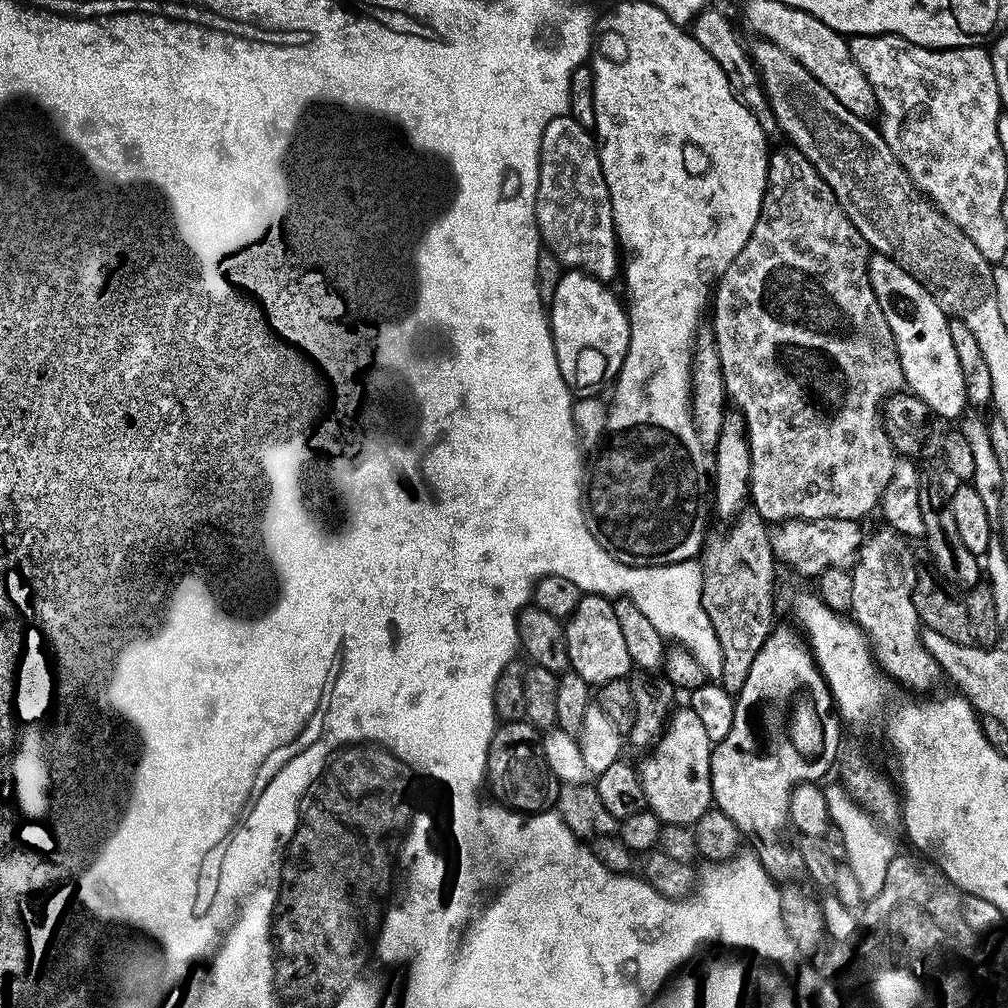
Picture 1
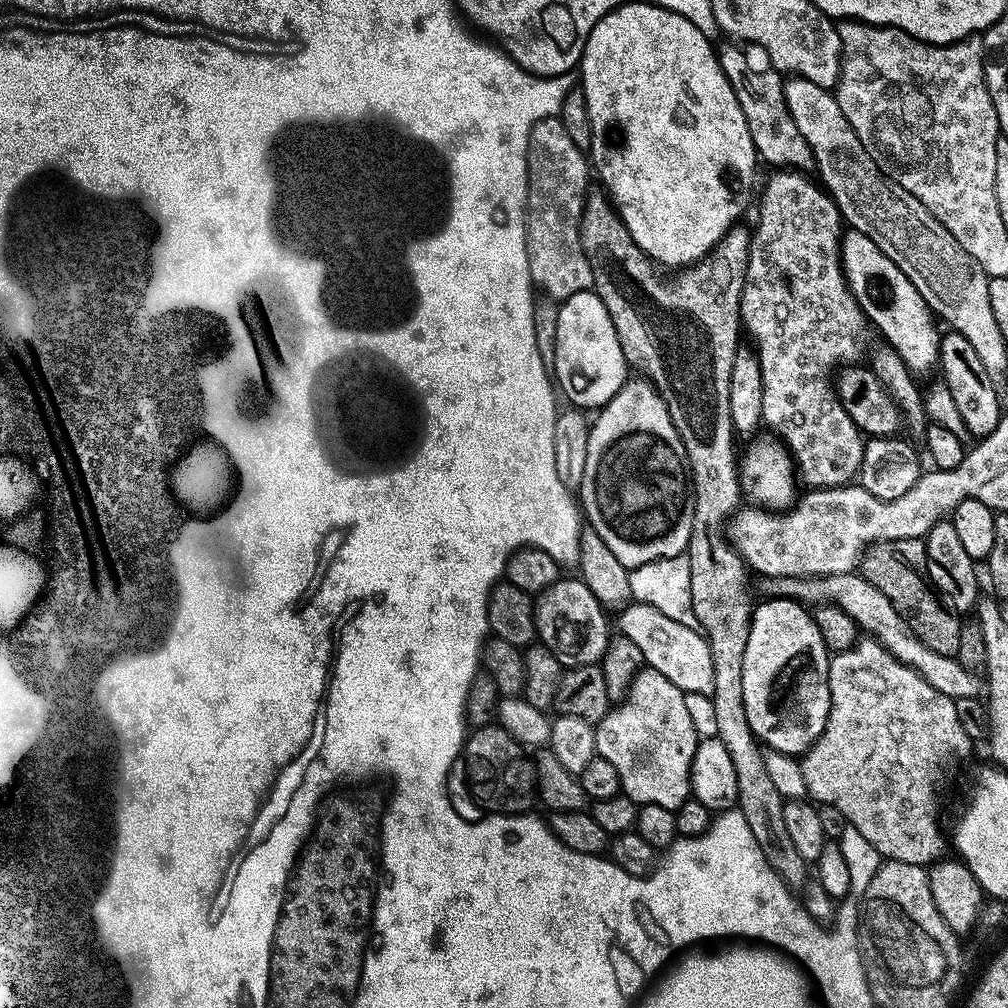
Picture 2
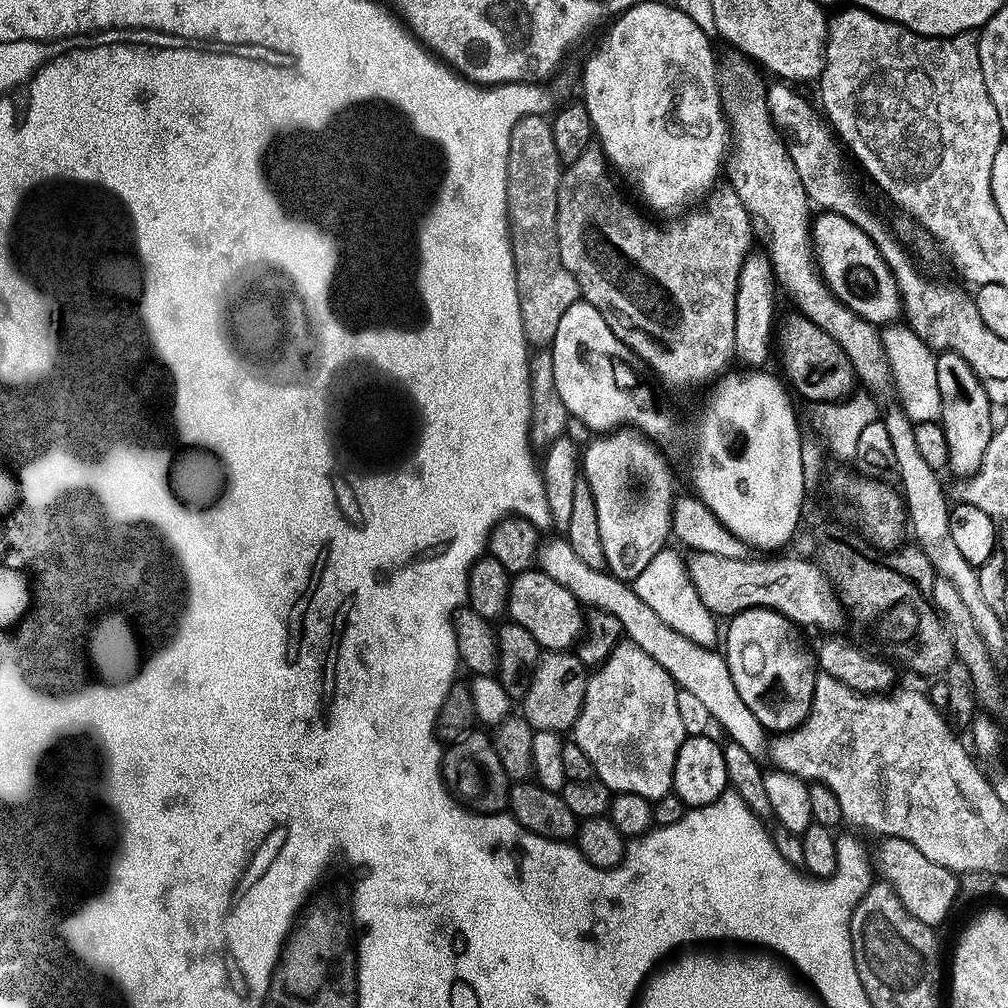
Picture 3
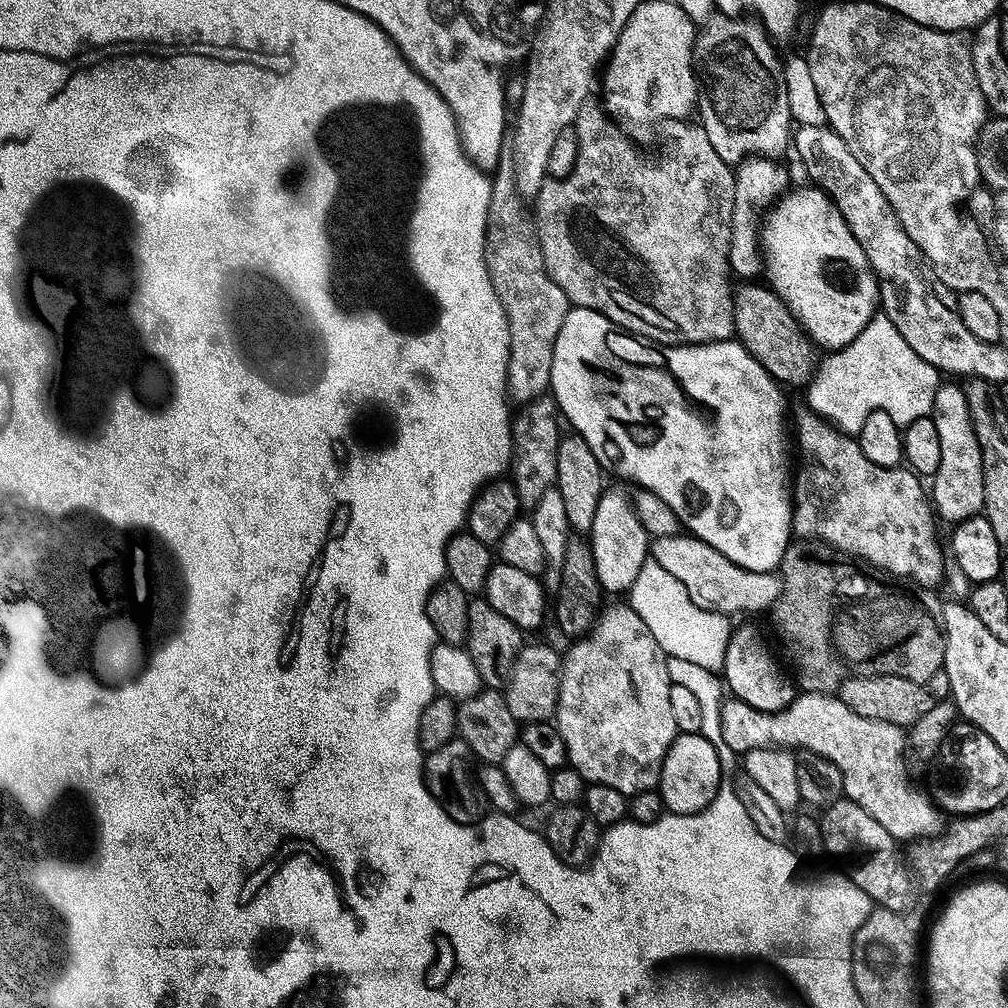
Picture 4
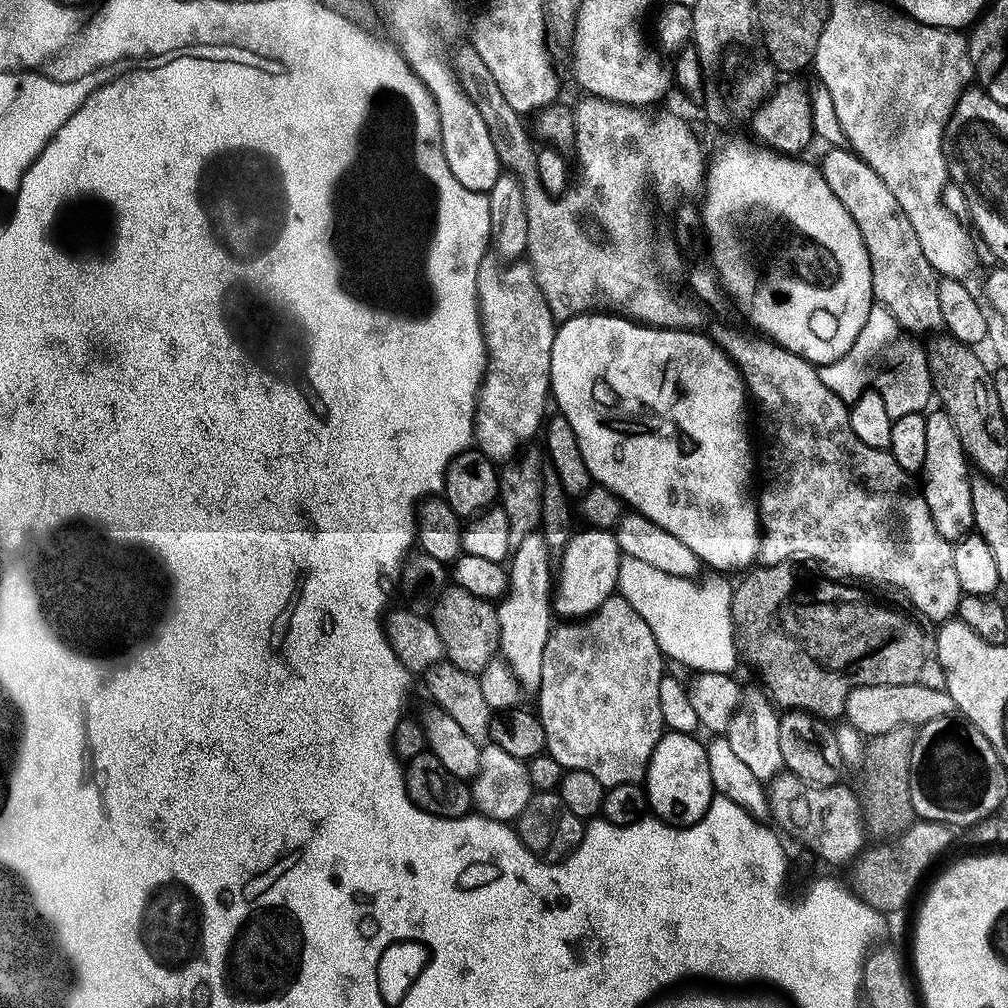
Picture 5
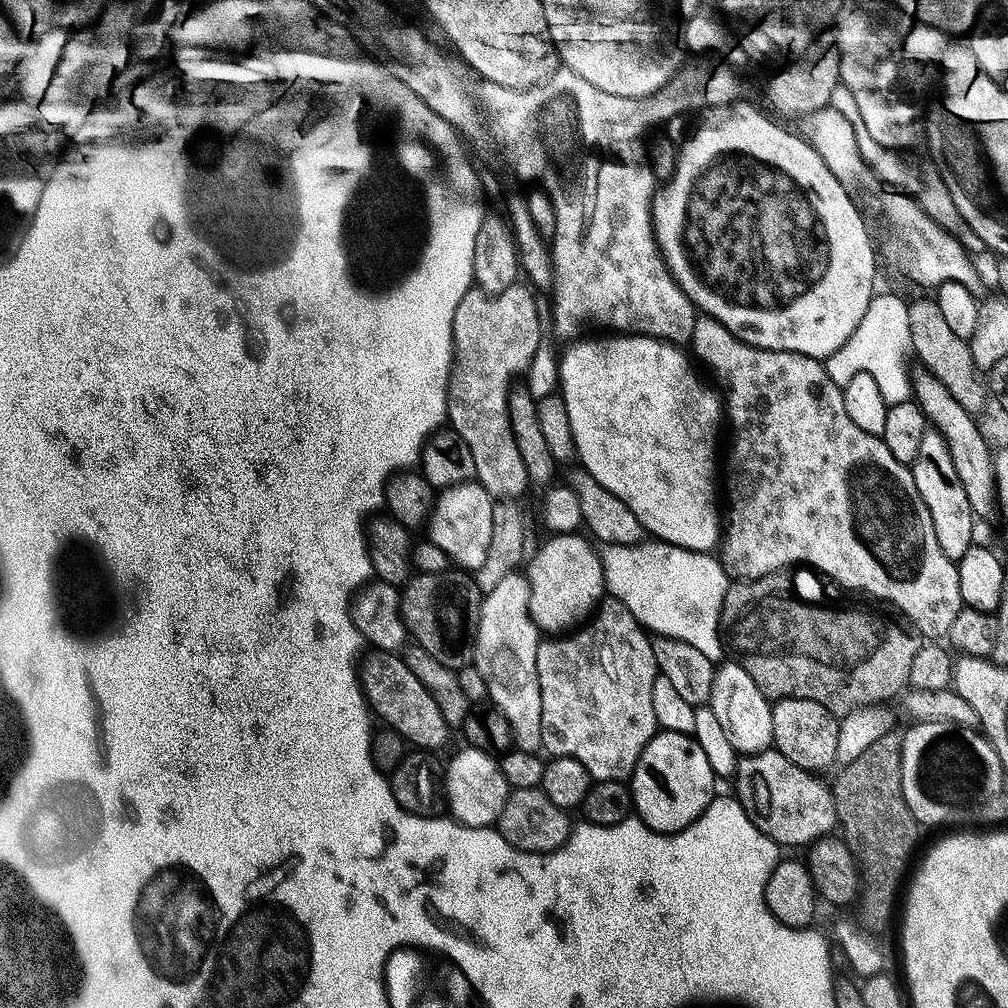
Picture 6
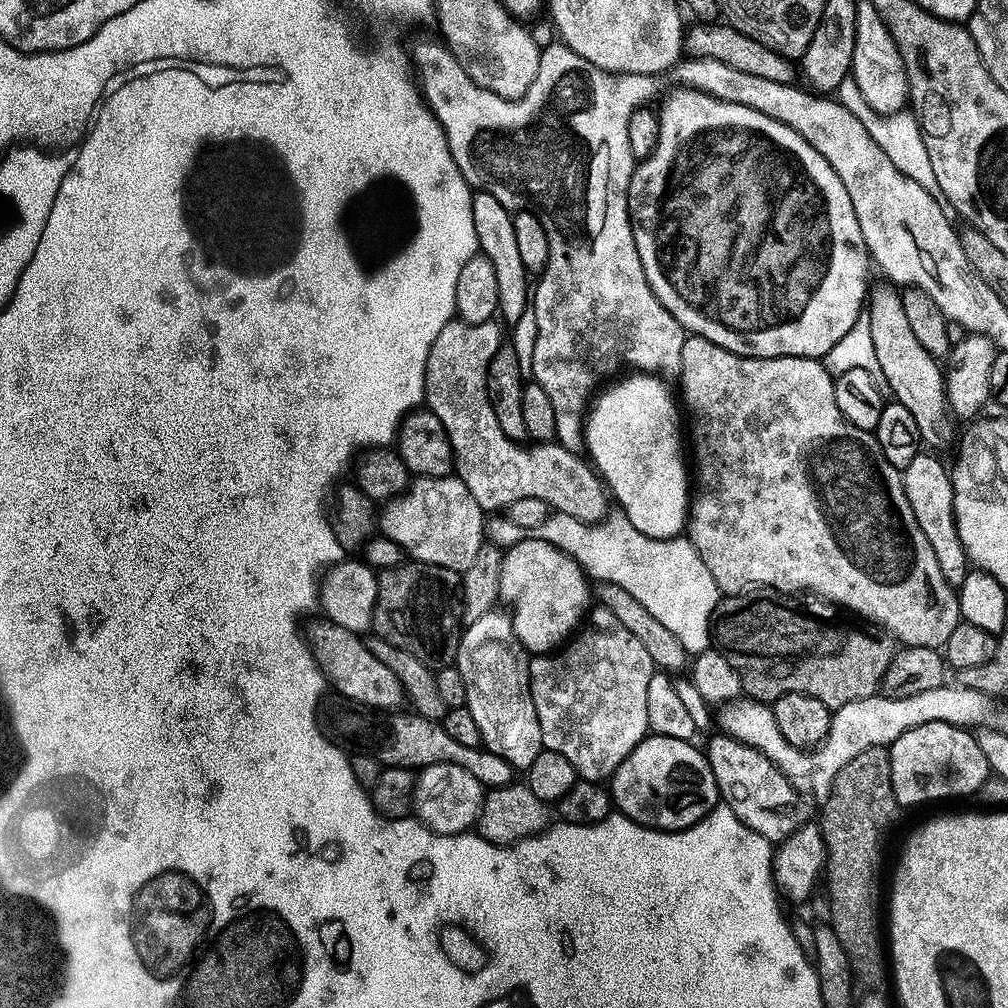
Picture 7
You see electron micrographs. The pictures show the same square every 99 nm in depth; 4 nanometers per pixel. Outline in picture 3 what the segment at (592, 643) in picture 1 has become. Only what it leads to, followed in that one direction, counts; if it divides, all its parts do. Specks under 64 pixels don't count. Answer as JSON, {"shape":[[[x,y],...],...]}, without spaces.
{"shape":[[[529,570],[515,573],[511,577],[508,585],[507,617],[511,623],[522,626],[522,630],[530,630],[530,634],[534,634],[534,642],[538,642],[541,649],[550,652],[563,652],[571,649],[585,631],[586,616],[583,611],[581,613],[580,611],[582,611],[582,605],[576,596],[570,594],[570,590],[562,586],[562,582],[554,582],[554,578],[550,578],[545,572]]]}

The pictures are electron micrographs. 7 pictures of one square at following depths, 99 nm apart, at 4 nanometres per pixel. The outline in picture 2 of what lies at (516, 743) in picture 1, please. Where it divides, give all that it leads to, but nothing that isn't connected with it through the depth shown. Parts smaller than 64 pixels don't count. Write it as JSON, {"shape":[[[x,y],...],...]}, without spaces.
{"shape":[[[480,728],[476,733],[465,739],[462,749],[462,764],[464,772],[468,775],[468,788],[472,796],[485,809],[488,814],[510,816],[513,813],[524,814],[534,804],[534,789],[536,783],[536,769],[533,761],[524,757],[525,749],[520,746],[513,747],[513,752],[508,749],[510,737],[503,728]]]}

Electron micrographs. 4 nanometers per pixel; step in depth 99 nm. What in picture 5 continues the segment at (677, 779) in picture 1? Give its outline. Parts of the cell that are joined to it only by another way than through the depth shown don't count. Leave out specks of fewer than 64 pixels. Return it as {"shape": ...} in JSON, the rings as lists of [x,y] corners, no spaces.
{"shape":[[[613,594],[610,598],[606,598],[606,602],[602,602],[602,606],[598,606],[598,610],[594,610],[590,616],[577,619],[575,622],[557,623],[546,638],[546,650],[542,650],[542,682],[538,689],[540,695],[538,715],[542,722],[542,730],[546,730],[547,755],[552,756],[554,762],[558,762],[565,770],[586,770],[586,774],[594,774],[594,778],[598,778],[598,782],[602,782],[605,789],[641,783],[654,746],[658,746],[661,736],[666,731],[658,703],[658,682],[662,682],[666,674],[664,664],[666,665],[666,657],[660,651],[650,626],[646,626],[646,618],[642,618],[642,614],[638,614],[638,610],[634,610],[634,606],[630,606],[630,602],[626,602],[626,598],[622,595]]]}

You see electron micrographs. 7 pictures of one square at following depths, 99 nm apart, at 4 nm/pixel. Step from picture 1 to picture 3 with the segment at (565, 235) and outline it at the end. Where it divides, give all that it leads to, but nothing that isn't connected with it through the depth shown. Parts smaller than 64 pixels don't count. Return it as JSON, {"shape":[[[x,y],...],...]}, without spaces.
{"shape":[[[538,115],[519,120],[510,134],[508,155],[508,227],[524,333],[532,346],[551,341],[556,324],[562,322],[562,314],[581,299],[578,282],[574,274],[562,266],[556,249],[562,163],[555,149],[552,125],[544,119],[543,115]]]}

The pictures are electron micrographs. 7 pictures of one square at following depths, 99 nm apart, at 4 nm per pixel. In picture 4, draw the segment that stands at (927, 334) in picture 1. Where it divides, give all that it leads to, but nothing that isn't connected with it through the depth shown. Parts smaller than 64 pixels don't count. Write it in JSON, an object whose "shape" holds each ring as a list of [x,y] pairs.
{"shape":[[[815,187],[789,190],[768,209],[760,229],[762,268],[768,272],[767,287],[785,304],[799,329],[812,344],[824,350],[844,348],[878,312],[880,291],[870,262],[858,246],[850,226],[842,218],[828,193]]]}

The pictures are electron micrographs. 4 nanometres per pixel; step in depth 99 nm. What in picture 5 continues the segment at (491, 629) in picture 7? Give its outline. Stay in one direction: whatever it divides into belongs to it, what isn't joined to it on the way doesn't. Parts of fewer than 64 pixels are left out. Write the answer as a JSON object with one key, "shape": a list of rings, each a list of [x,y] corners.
{"shape":[[[532,531],[515,545],[507,574],[508,591],[495,605],[499,655],[510,666],[521,689],[536,690],[542,682],[542,650],[546,650],[546,638],[554,627],[554,609],[550,603],[554,594],[554,560],[539,531]]]}

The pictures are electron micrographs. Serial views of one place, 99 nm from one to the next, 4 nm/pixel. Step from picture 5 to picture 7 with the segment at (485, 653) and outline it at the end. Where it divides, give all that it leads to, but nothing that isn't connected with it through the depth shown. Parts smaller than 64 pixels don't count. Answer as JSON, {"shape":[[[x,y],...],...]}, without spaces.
{"shape":[[[403,562],[379,573],[380,589],[372,615],[375,635],[398,646],[433,670],[455,665],[463,625],[461,573],[446,566]]]}

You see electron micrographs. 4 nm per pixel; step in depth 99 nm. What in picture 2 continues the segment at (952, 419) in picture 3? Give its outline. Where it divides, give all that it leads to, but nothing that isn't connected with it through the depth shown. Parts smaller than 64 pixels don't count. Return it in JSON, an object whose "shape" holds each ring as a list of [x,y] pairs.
{"shape":[[[951,330],[945,331],[940,338],[939,371],[944,371],[943,383],[947,384],[950,394],[954,394],[954,402],[958,406],[958,414],[962,414],[962,422],[967,426],[969,433],[976,438],[989,436],[998,426],[1002,409],[1000,396],[996,393],[994,377],[986,374],[986,366],[982,366],[982,358],[978,358],[974,346],[962,338],[962,334]]]}

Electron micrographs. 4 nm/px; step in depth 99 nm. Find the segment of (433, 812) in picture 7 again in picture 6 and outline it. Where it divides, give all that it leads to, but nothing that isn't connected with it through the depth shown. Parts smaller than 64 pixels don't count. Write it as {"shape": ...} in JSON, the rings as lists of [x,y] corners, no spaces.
{"shape":[[[468,745],[462,746],[448,762],[444,774],[444,792],[451,810],[451,817],[471,828],[486,828],[495,825],[511,788],[502,774],[497,759],[491,754]]]}

